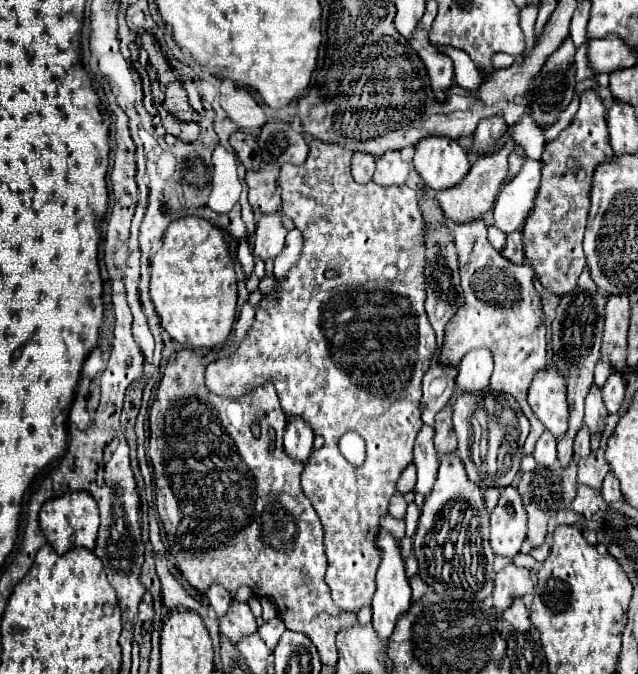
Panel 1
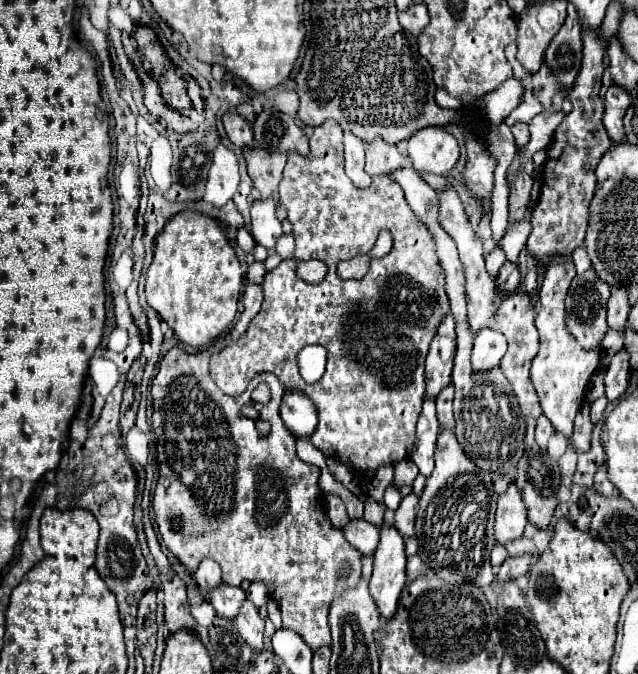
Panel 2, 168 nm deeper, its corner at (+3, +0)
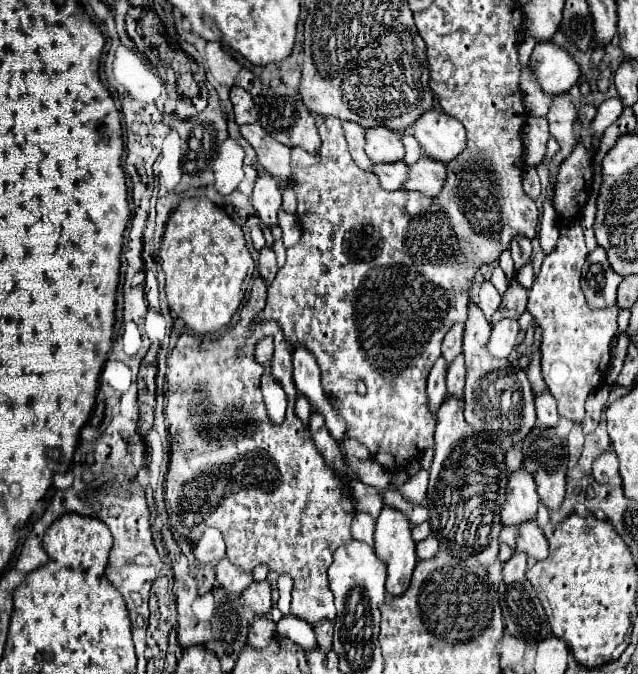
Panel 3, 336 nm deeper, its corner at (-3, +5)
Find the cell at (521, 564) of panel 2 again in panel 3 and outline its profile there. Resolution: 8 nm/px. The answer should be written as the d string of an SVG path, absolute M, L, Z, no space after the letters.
M535 520L521 524L517 530L517 552L525 552L531 562L543 560L549 554L549 544Z

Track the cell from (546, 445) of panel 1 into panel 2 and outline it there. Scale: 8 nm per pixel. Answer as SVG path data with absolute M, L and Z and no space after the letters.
M541 415L537 419L537 427L535 427L535 441L539 445L539 449L547 447L547 439L553 435L553 425L549 423L549 419L545 415Z

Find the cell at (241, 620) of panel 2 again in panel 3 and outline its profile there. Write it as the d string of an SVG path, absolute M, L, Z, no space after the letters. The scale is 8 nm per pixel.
M269 580L263 582L251 582L251 586L245 588L243 598L251 604L253 612L259 616L267 616L271 612L271 584Z

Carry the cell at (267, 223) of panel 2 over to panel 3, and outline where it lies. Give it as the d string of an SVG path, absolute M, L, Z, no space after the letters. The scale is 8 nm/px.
M259 172L259 178L251 194L251 202L253 202L253 208L257 210L257 216L267 226L277 224L277 210L281 208L281 192L277 188L277 180L271 174Z

